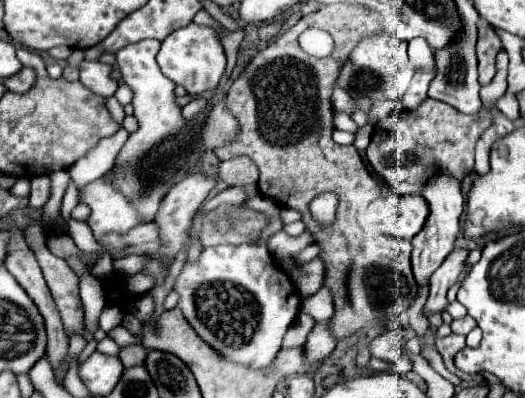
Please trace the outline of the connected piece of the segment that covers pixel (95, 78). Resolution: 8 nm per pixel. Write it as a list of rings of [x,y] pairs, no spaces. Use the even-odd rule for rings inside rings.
[[[83,60],[79,64],[79,80],[89,88],[93,90],[95,94],[103,96],[103,98],[109,98],[115,94],[117,90],[117,82],[111,80],[111,66],[107,64],[101,64],[101,62],[89,62],[89,60]]]

